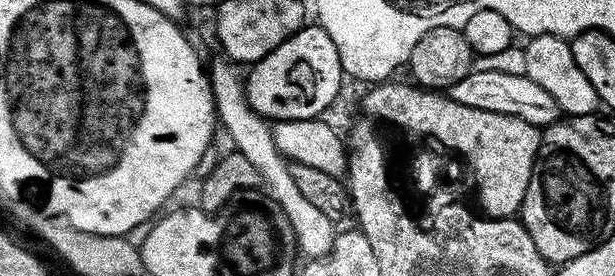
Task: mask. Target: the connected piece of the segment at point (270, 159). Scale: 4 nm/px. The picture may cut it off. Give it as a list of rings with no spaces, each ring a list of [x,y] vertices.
[[[218,57],[207,67],[208,83],[211,86],[212,99],[215,101],[216,116],[229,133],[234,148],[242,154],[245,161],[257,169],[262,182],[267,183],[270,198],[279,206],[290,221],[291,231],[295,234],[295,243],[298,252],[306,257],[316,256],[318,253],[328,252],[337,233],[333,227],[334,220],[326,213],[313,205],[311,198],[303,195],[298,183],[289,171],[290,164],[279,154],[276,148],[274,132],[266,118],[256,114],[250,108],[241,79],[233,73],[232,64],[224,58]]]

